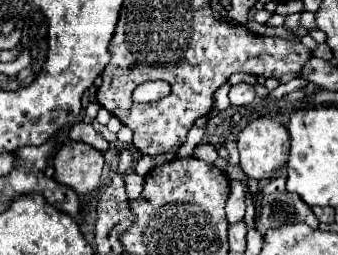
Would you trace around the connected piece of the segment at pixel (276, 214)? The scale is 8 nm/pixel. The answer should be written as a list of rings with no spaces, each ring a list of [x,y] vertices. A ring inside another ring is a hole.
[[[277,177],[271,179],[267,185],[259,191],[259,219],[257,219],[257,231],[265,235],[265,229],[283,225],[283,221],[301,221],[317,229],[319,221],[313,215],[311,207],[301,201],[301,197],[285,191],[285,179]]]

